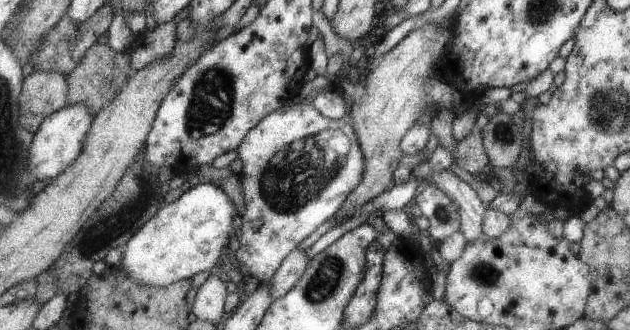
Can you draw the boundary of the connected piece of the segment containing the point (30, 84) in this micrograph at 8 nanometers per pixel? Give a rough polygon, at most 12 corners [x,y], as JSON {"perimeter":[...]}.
{"perimeter":[[35,69],[20,95],[21,125],[36,134],[69,104],[66,74]]}

